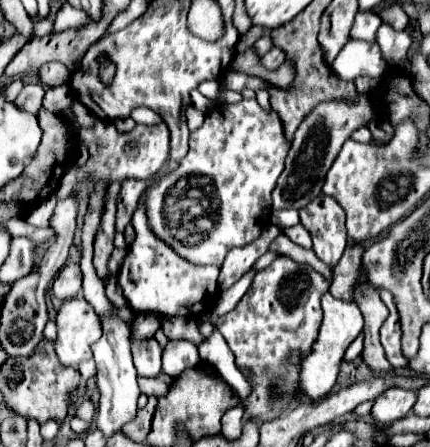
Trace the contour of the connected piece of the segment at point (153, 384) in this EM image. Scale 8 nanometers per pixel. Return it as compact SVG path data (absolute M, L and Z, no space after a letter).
M161 373L159 377L153 379L141 379L141 393L147 396L161 397L171 389L173 377L167 377L165 373Z

